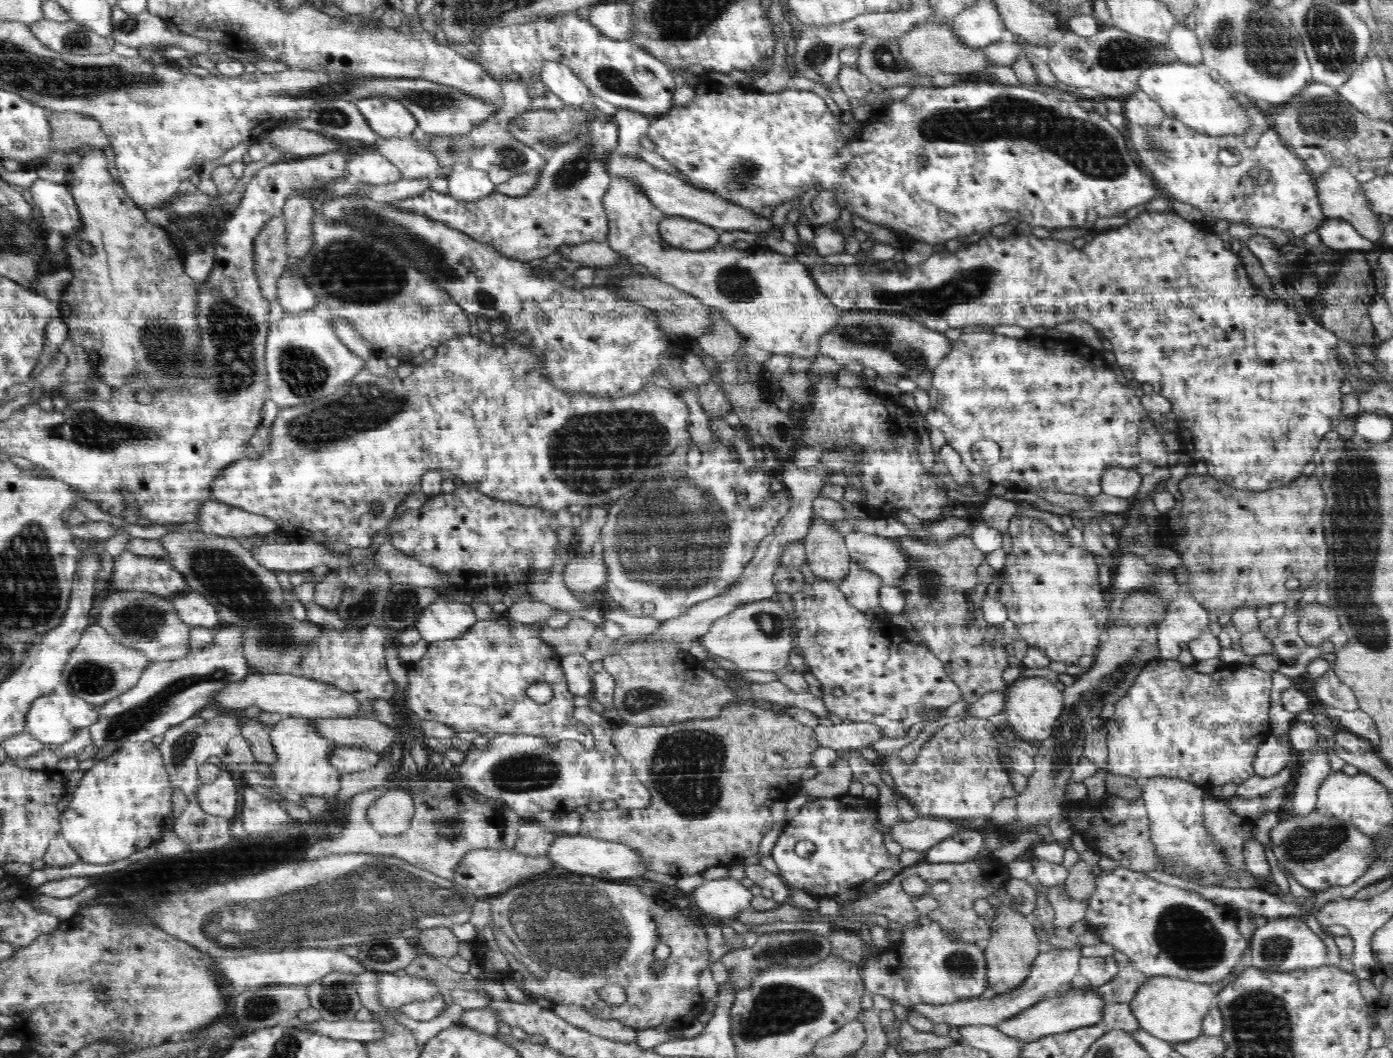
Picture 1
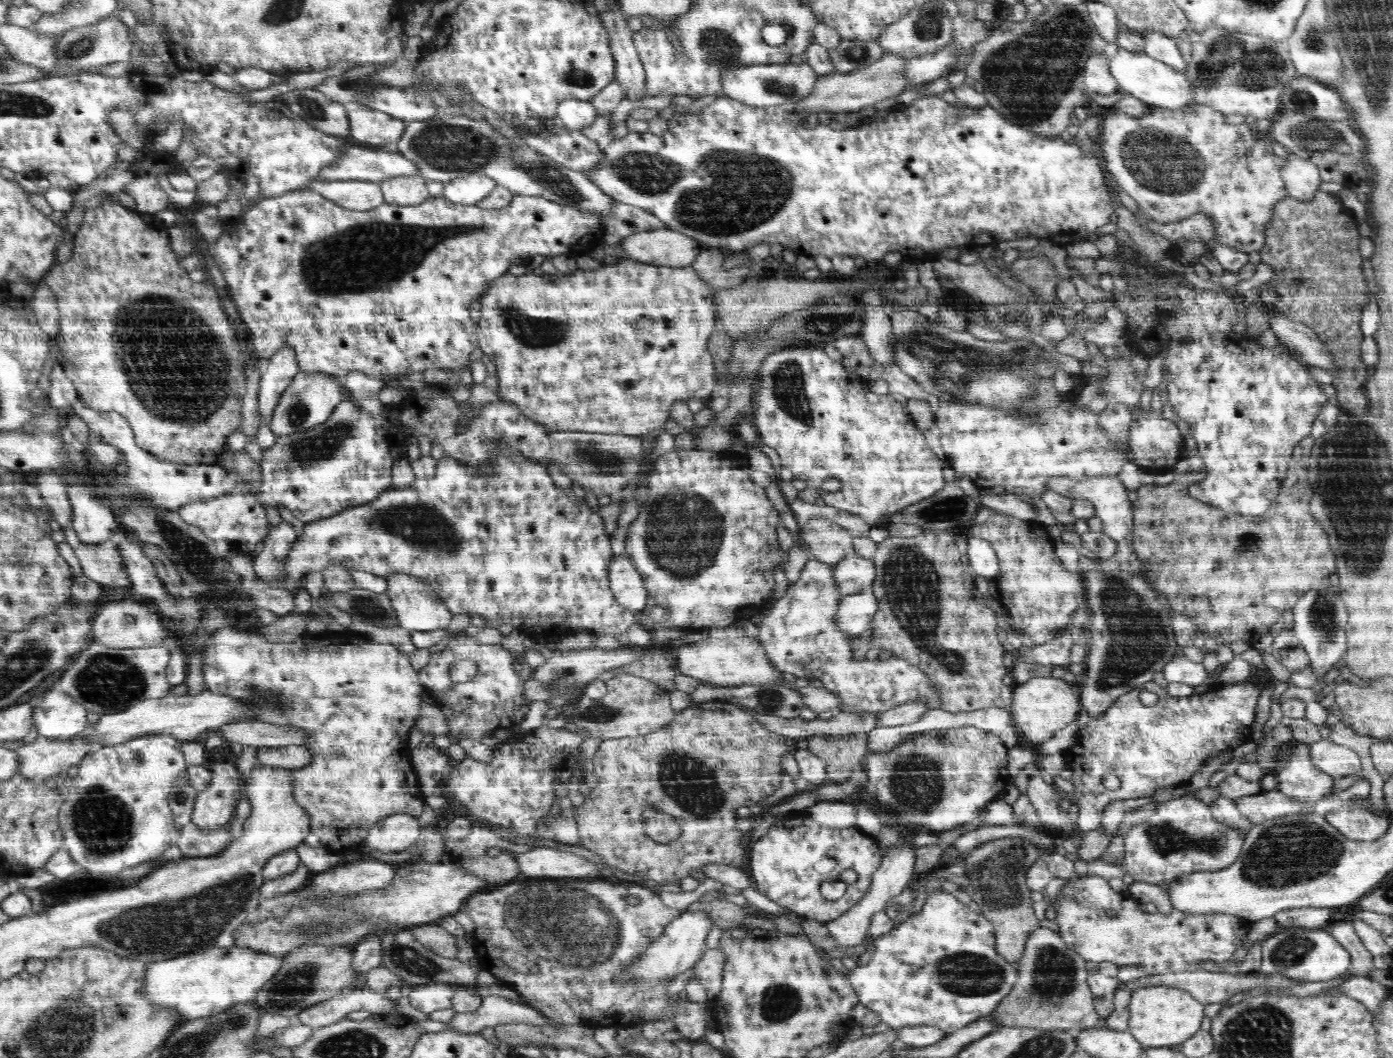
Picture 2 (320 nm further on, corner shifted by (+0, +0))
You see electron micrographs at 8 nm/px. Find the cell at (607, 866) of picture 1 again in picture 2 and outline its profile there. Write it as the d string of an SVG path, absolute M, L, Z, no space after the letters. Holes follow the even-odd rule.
M534 847L526 853L515 855L519 872L525 876L552 878L584 878L594 876L598 868L583 857L551 847Z

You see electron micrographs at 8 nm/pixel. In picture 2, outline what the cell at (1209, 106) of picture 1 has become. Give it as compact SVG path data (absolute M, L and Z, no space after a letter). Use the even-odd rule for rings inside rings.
M1118 48L1116 56L1110 57L1110 73L1118 83L1121 94L1130 94L1152 104L1167 109L1185 109L1196 105L1192 101L1192 85L1185 73L1178 72L1170 66L1152 59L1145 53L1134 53Z

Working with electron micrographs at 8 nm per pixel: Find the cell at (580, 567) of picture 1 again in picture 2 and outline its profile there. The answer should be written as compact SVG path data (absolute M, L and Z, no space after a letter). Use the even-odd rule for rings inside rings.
M627 554L614 556L609 569L610 590L624 608L635 612L646 606L648 593L642 576Z

